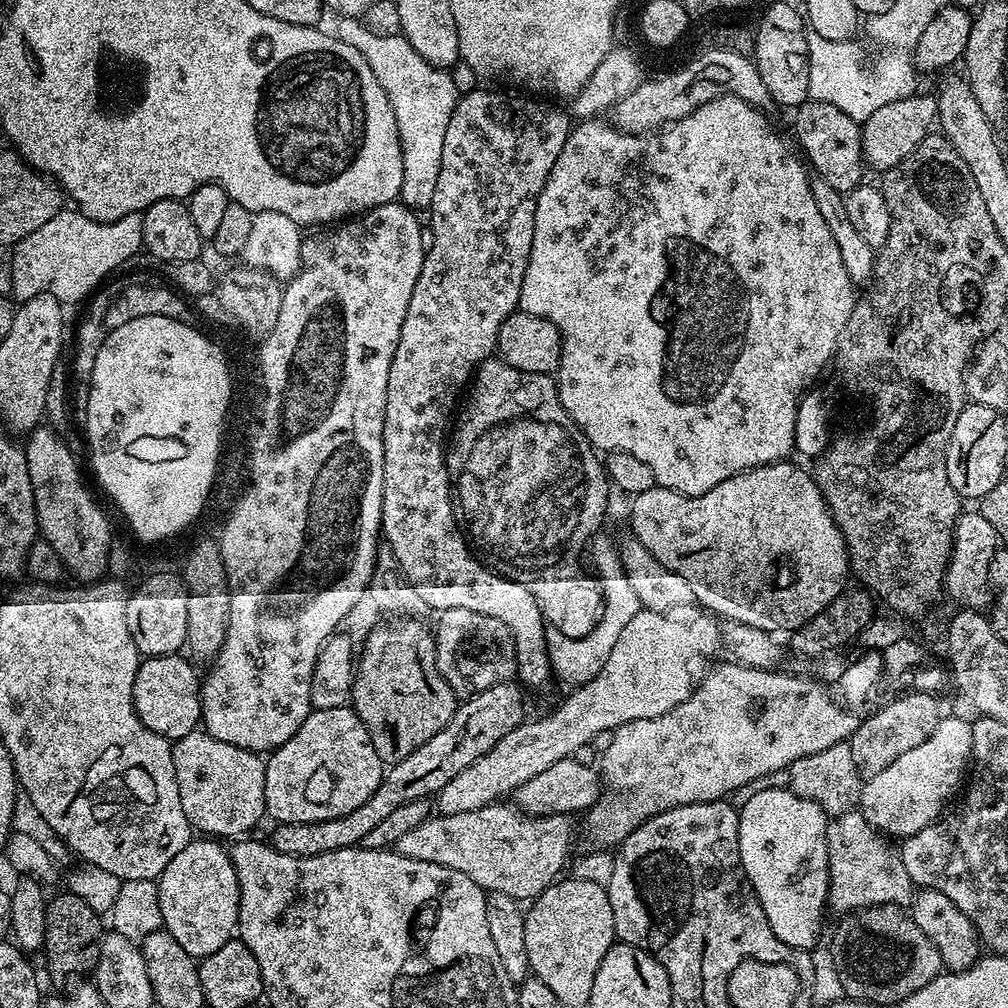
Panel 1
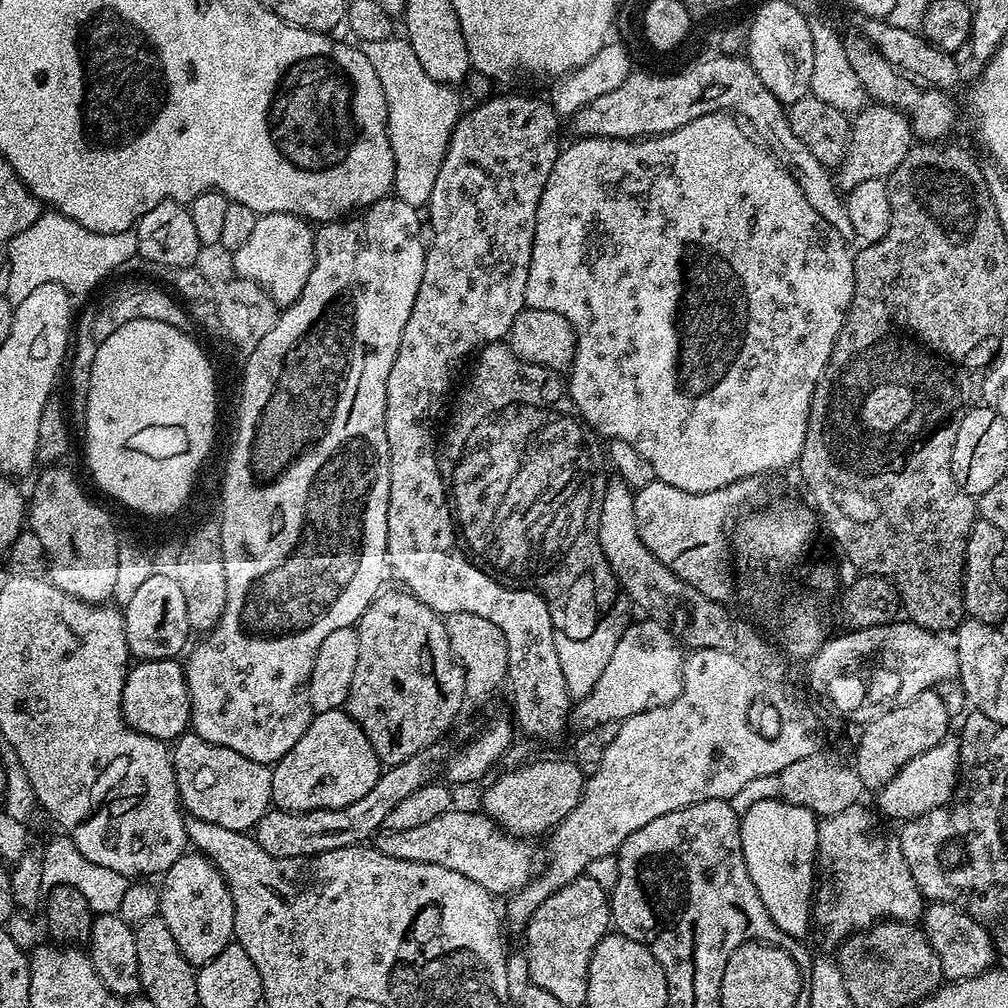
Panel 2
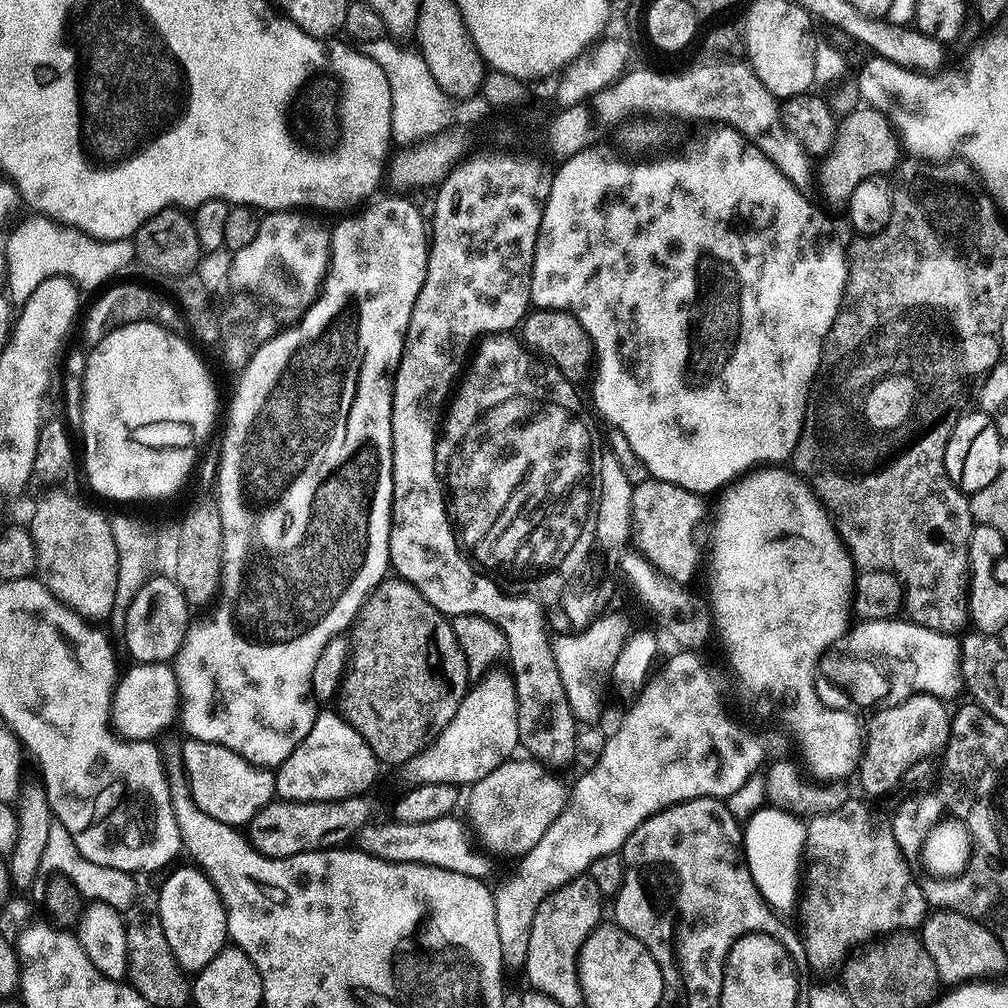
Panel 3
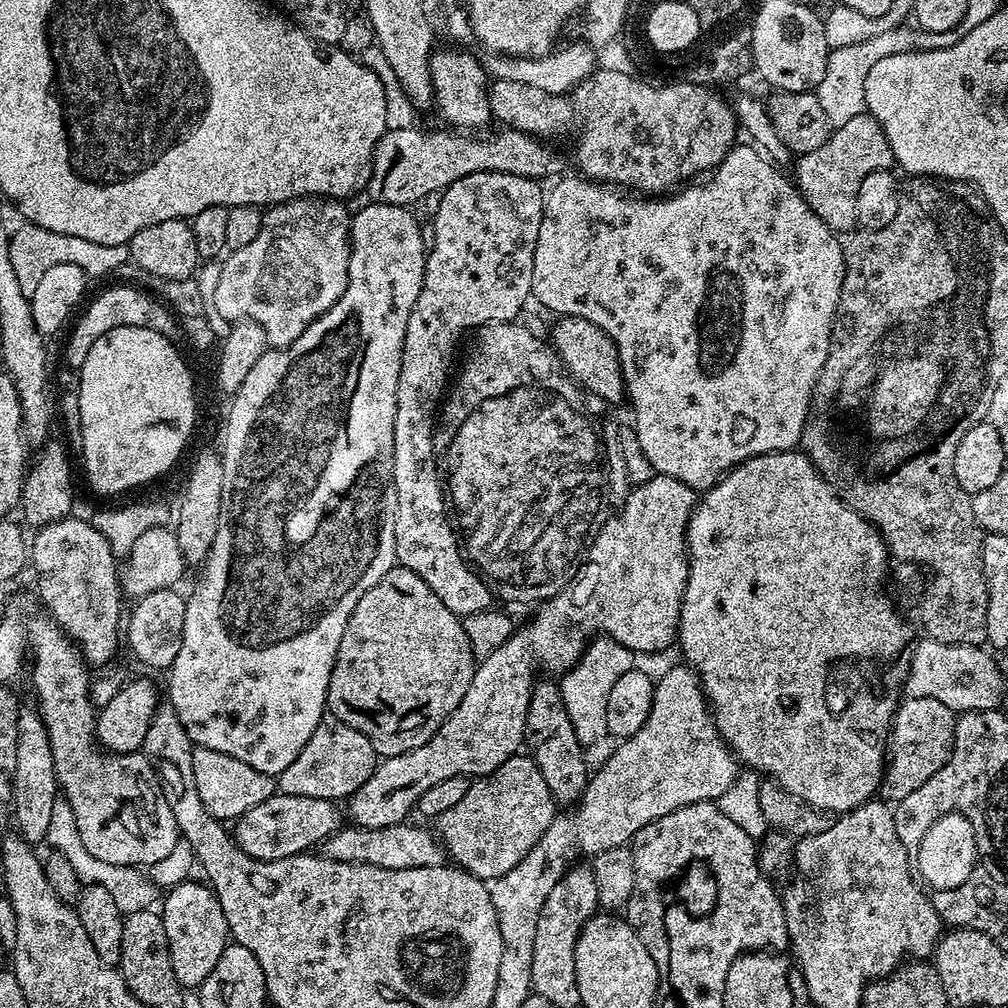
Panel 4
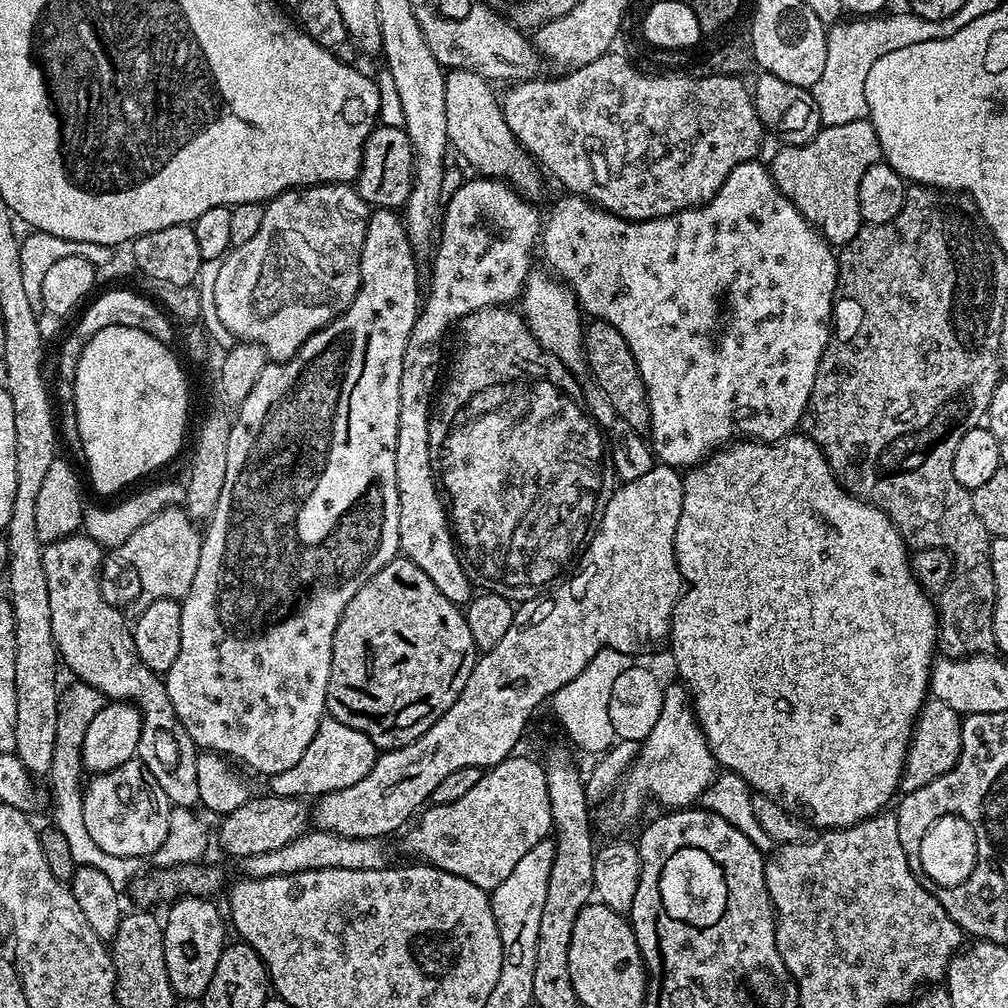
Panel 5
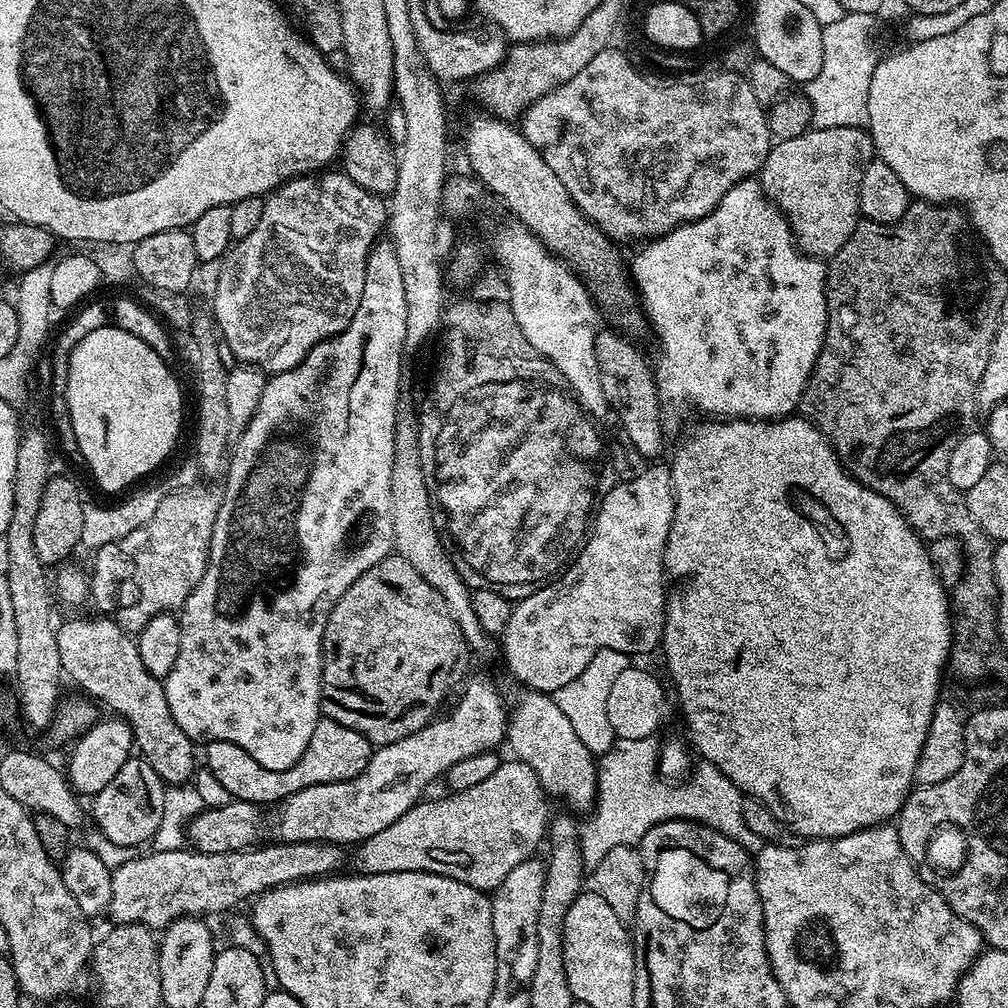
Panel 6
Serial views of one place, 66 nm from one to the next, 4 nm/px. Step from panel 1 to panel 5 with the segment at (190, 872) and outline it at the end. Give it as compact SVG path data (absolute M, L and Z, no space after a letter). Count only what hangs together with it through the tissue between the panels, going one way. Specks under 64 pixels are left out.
M182 896L179 900L175 901L171 905L172 908L168 912L168 920L167 918L163 921L163 929L164 929L164 944L165 944L165 960L166 960L166 971L170 976L170 986L173 987L173 990L176 992L177 997L181 1001L184 1000L196 1000L199 1001L201 997L203 997L204 991L210 986L210 978L214 978L214 970L218 970L218 958L222 958L222 954L224 953L226 947L226 939L224 940L224 924L226 928L226 920L220 917L220 912L218 909L212 905L213 901L211 899L202 897L202 896Z

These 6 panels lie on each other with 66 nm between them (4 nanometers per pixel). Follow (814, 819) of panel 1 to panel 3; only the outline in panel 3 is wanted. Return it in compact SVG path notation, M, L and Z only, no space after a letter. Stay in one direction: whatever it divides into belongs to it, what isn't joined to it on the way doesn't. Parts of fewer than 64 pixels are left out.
M771 806L759 808L743 825L744 857L748 869L764 901L777 914L785 914L797 907L798 893L802 888L802 857L807 833L808 829L799 817Z

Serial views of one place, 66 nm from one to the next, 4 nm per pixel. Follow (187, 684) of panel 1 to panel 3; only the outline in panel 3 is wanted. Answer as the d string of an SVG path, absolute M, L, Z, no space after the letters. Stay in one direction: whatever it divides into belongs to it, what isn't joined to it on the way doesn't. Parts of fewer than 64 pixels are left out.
M133 663L128 673L121 675L112 690L112 717L110 725L121 740L155 741L178 720L180 691L176 681L176 669L167 664Z

